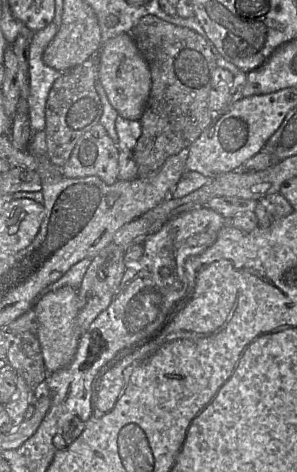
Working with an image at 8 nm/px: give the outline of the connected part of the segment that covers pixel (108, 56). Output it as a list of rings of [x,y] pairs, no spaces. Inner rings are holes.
[[[129,33],[119,34],[103,44],[99,53],[98,79],[118,114],[128,120],[140,121],[151,90],[151,73]]]

